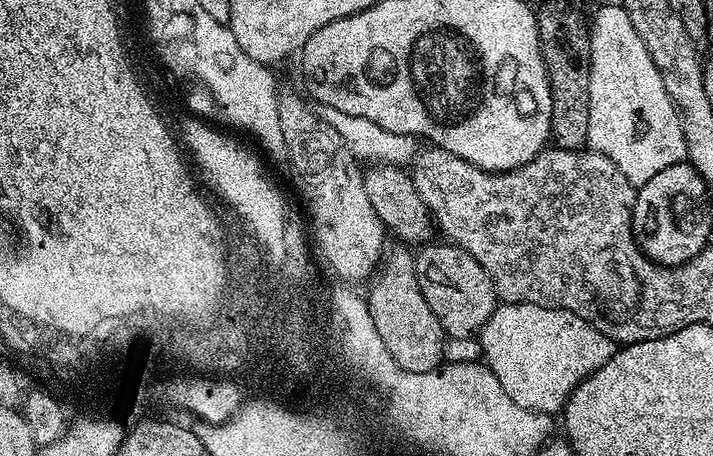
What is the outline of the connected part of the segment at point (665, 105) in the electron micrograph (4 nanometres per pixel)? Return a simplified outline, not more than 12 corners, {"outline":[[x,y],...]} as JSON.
{"outline":[[619,4],[590,20],[587,147],[631,184],[687,157]]}

